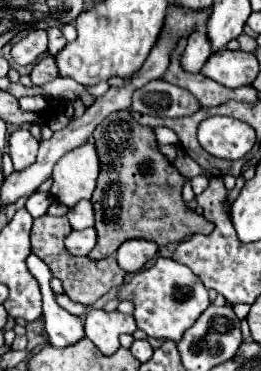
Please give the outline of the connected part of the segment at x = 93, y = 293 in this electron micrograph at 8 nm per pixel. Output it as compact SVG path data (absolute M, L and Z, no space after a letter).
M41 216L33 220L33 232L31 232L31 250L51 268L51 274L55 278L61 280L65 294L73 300L73 302L81 302L81 304L93 304L95 300L99 300L103 294L107 294L111 288L121 286L123 284L123 276L125 272L119 268L117 260L113 256L103 258L103 260L91 260L91 258L79 258L73 256L71 252L67 252L65 248L65 238L71 232L71 224L65 216Z

